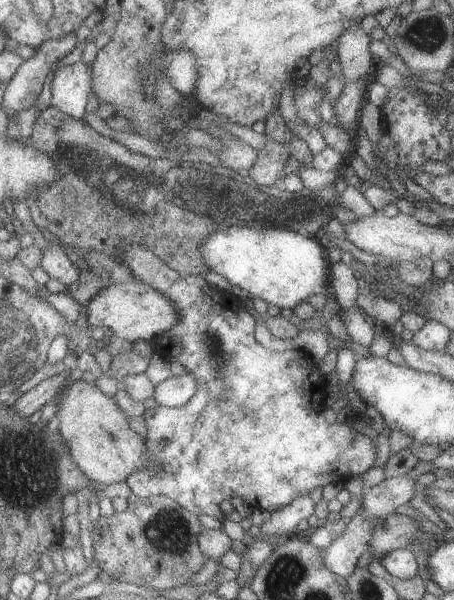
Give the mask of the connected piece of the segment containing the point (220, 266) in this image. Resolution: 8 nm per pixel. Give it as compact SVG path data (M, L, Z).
M236 224L208 236L202 242L202 252L210 270L227 279L231 285L246 290L250 297L258 297L266 303L277 305L280 309L293 310L301 302L309 302L312 296L328 293L332 288L331 265L326 253L322 254L323 244L318 244L312 239L312 236L299 234L293 230L276 230L276 228L261 230L257 227Z

